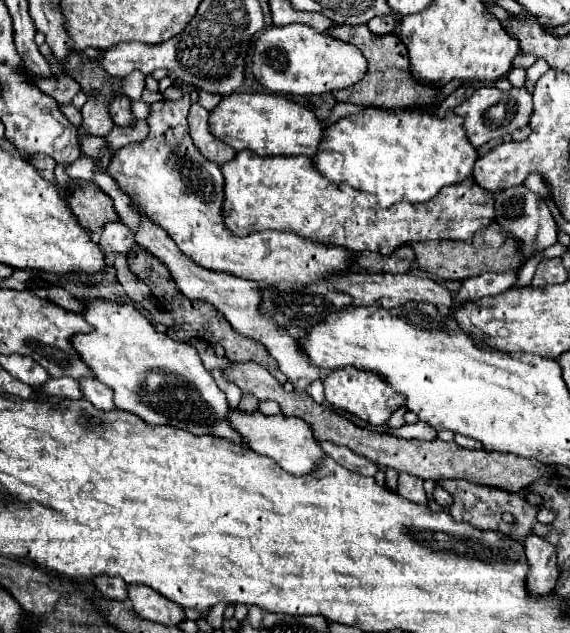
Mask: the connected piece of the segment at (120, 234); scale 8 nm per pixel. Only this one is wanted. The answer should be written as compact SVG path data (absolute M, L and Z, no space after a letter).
M106 222L102 228L102 238L100 238L100 248L104 252L120 252L128 256L128 250L134 248L134 232L122 222Z

